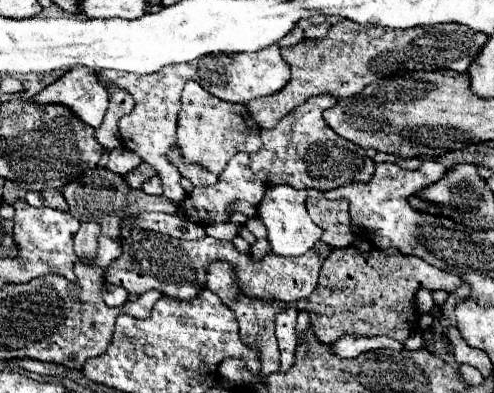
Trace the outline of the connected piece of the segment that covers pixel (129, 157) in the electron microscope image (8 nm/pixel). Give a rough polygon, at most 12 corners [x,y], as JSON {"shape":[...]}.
{"shape":[[110,150],[108,170],[126,174],[140,164],[134,152]]}

